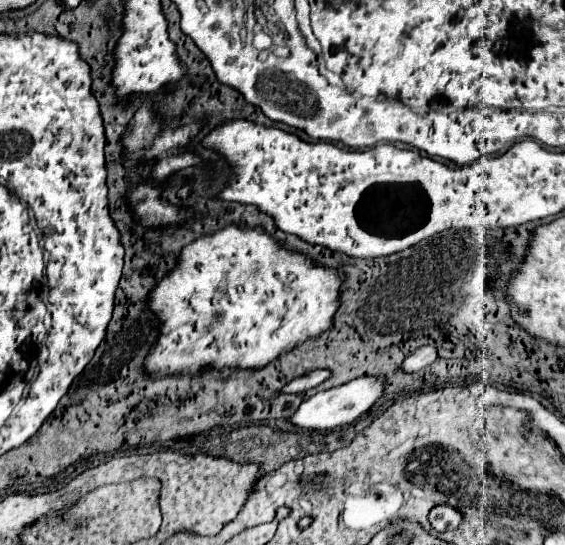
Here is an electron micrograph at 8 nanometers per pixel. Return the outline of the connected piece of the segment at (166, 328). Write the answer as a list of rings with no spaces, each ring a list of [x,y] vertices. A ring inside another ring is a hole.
[[[230,225],[230,227],[224,227],[222,231],[212,233],[212,235],[198,237],[194,243],[190,243],[188,247],[184,247],[178,265],[168,273],[168,277],[162,279],[150,291],[150,309],[160,319],[160,337],[158,337],[158,343],[152,347],[150,355],[146,357],[144,369],[150,371],[150,373],[154,373],[154,375],[158,375],[158,373],[162,373],[162,375],[166,375],[166,373],[194,373],[196,375],[198,369],[202,369],[202,367],[216,367],[216,369],[222,369],[222,367],[256,369],[258,367],[260,369],[260,367],[268,365],[270,361],[278,359],[280,353],[290,351],[296,345],[300,345],[302,341],[306,341],[310,337],[318,337],[320,333],[324,333],[326,329],[330,329],[332,317],[334,317],[334,313],[338,309],[338,289],[340,289],[340,283],[342,283],[342,275],[338,271],[314,265],[312,259],[308,261],[300,253],[286,251],[286,247],[282,247],[278,241],[274,241],[264,229],[256,231],[256,229],[240,229],[236,225]]]

